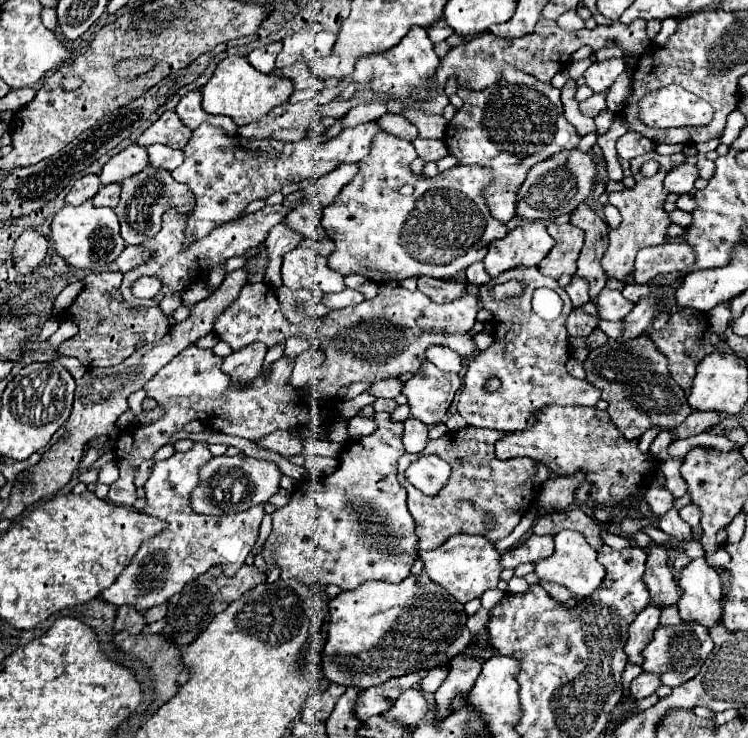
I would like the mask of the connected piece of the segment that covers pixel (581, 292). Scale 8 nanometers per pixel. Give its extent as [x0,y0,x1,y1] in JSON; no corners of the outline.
[565,275,591,309]

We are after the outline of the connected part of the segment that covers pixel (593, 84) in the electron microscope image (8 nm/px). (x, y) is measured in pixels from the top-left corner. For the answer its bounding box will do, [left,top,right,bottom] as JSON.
[585,59,625,93]

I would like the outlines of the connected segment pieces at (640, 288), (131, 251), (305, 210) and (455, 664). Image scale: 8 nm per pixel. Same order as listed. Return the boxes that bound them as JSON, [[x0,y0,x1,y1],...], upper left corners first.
[[621,283,651,303],[115,245,151,273],[285,203,327,239],[433,655,483,721]]

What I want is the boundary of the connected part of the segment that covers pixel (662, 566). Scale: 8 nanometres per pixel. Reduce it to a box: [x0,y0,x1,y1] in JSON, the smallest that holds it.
[645,545,679,607]

